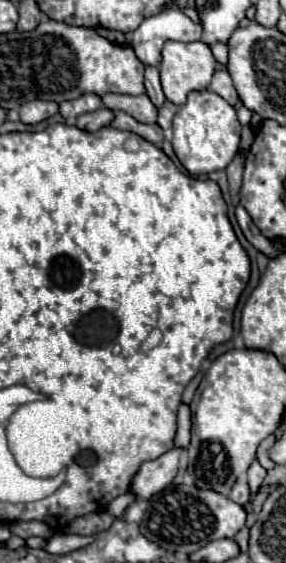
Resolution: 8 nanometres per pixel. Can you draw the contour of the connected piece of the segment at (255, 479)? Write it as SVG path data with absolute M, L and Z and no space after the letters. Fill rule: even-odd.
M255 461L255 463L251 465L251 469L247 471L247 475L249 475L249 485L251 485L251 491L253 491L253 493L259 491L261 481L265 479L265 473L267 473L267 471L259 465L259 461Z

